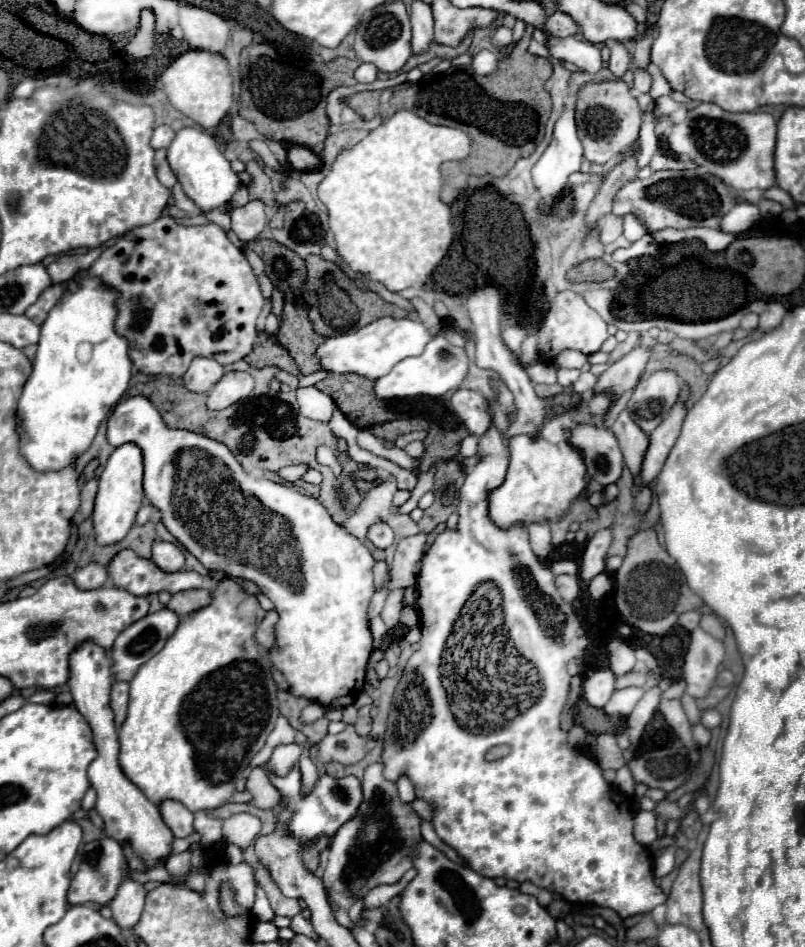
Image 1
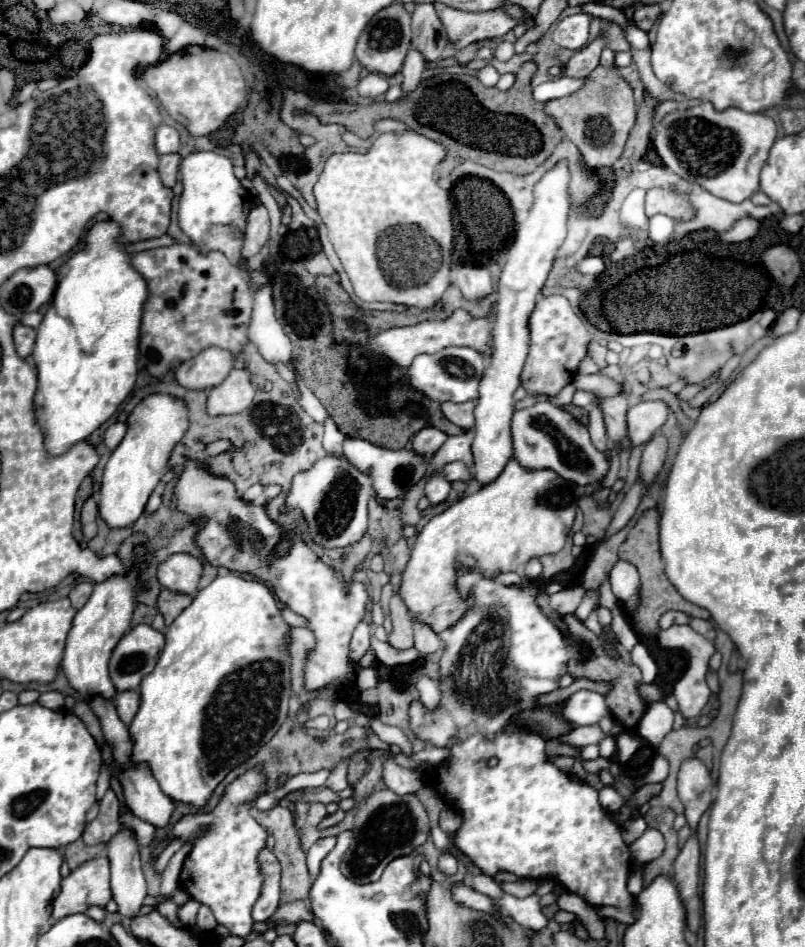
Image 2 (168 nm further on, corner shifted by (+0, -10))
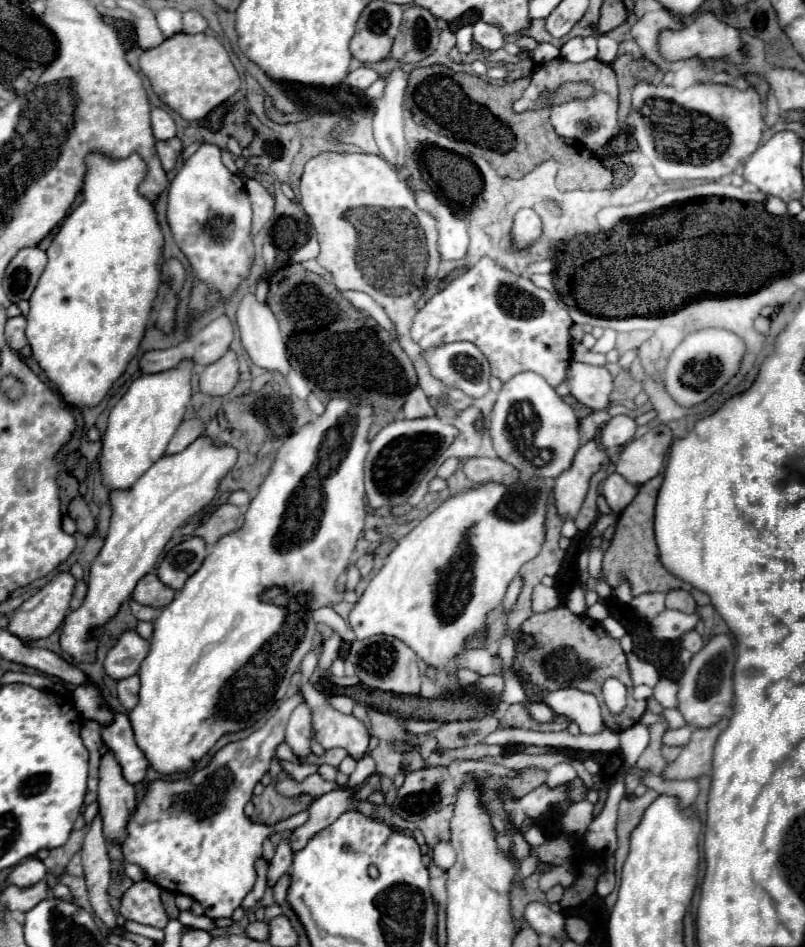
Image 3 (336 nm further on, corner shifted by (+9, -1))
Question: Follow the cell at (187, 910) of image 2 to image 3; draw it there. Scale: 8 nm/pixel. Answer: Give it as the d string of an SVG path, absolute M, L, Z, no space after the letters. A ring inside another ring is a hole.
M189 910L180 911L178 920L183 926L193 929L210 930L215 927L213 920L206 915L195 916Z

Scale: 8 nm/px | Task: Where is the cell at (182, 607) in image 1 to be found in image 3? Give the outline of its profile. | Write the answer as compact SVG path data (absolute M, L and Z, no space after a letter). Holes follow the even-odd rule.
M148 573L136 583L136 587L132 591L132 599L142 603L142 605L150 605L150 607L160 607L162 609L174 599L174 591L170 587L166 587L156 577L156 573Z

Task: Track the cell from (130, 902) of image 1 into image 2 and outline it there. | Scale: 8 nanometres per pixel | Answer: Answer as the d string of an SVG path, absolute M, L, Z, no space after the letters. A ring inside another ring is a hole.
M123 826L123 832L107 844L107 858L111 864L111 892L119 906L119 914L135 918L143 906L147 890L141 872L139 846L129 828Z

